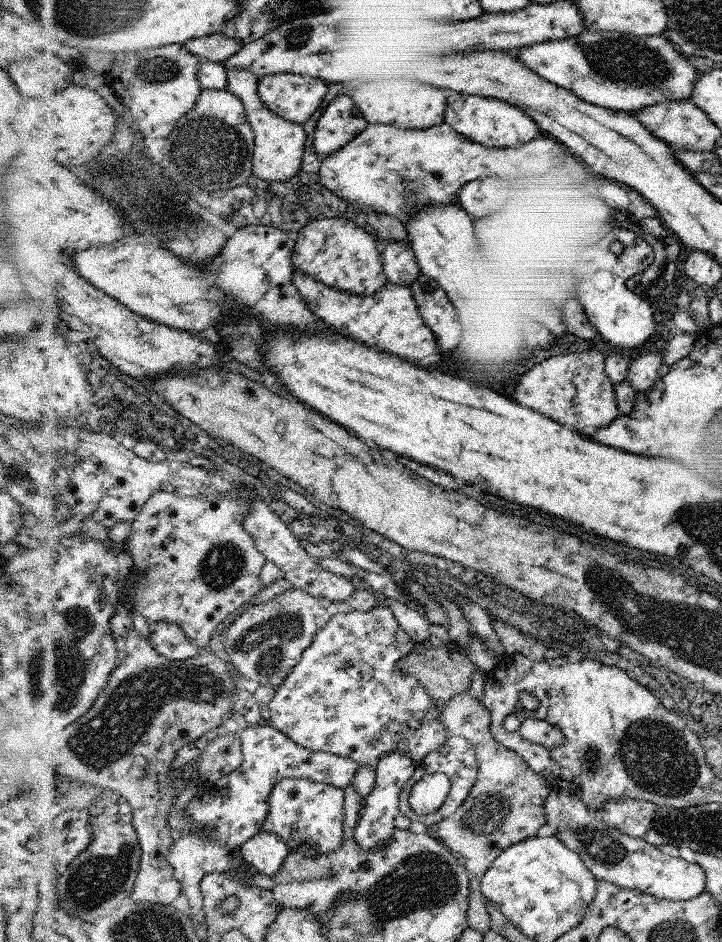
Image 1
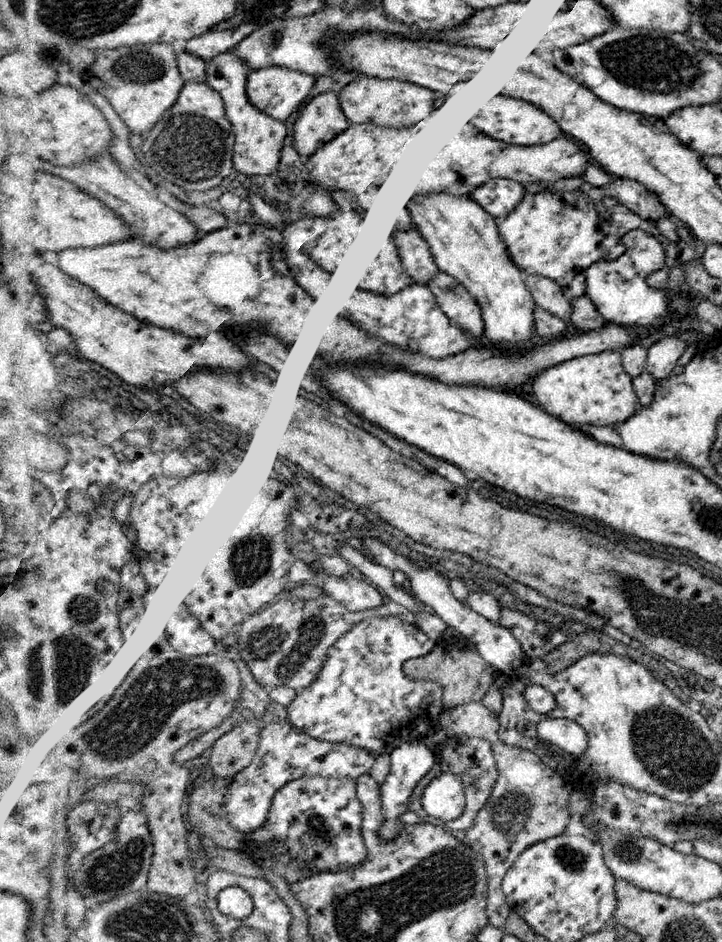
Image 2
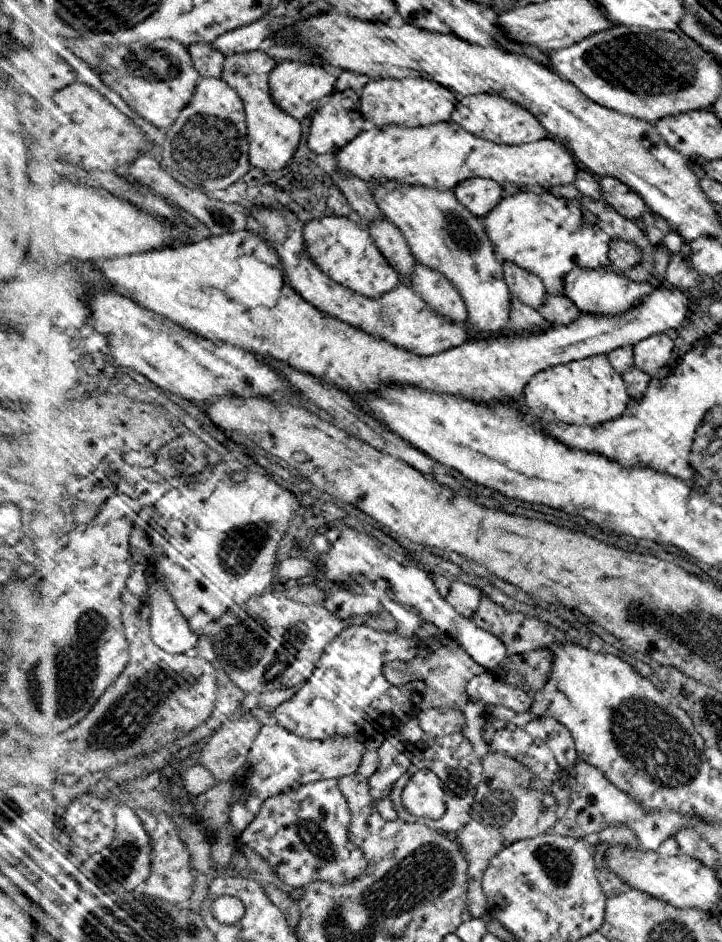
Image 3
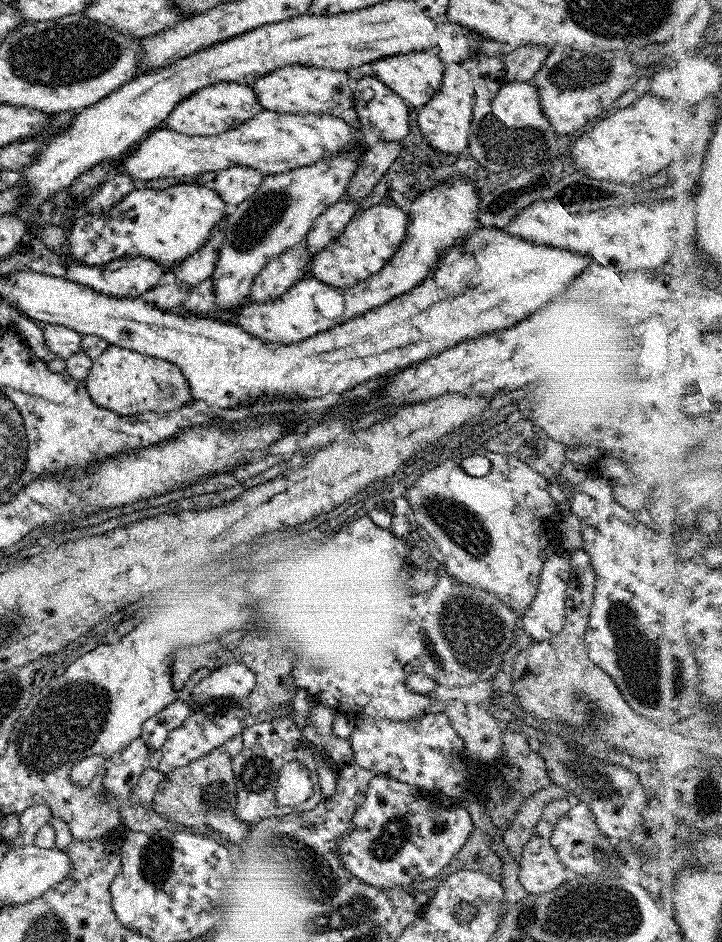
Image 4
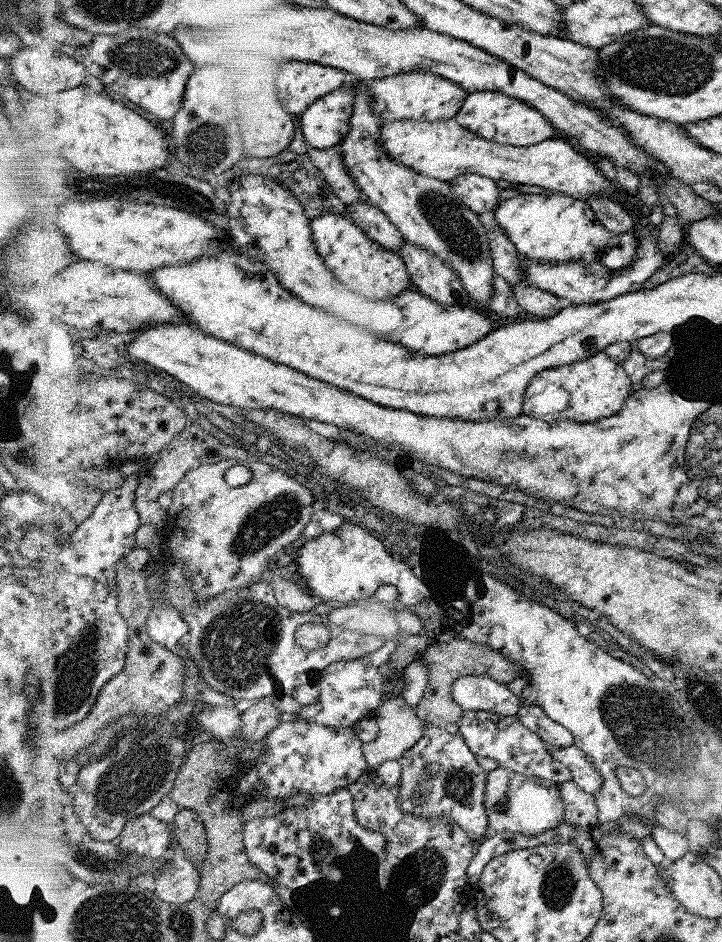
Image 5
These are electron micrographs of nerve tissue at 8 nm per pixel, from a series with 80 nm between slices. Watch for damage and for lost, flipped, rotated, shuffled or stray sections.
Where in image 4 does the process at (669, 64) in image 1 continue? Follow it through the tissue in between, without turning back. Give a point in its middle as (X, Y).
(66, 64)

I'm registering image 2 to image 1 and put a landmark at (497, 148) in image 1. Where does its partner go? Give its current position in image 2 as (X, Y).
(514, 148)

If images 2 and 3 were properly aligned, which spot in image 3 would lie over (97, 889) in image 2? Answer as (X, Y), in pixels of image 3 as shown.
(87, 893)

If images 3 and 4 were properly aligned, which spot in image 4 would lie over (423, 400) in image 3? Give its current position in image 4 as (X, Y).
(291, 390)

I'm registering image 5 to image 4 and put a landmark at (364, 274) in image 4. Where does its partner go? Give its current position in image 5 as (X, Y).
(350, 284)

